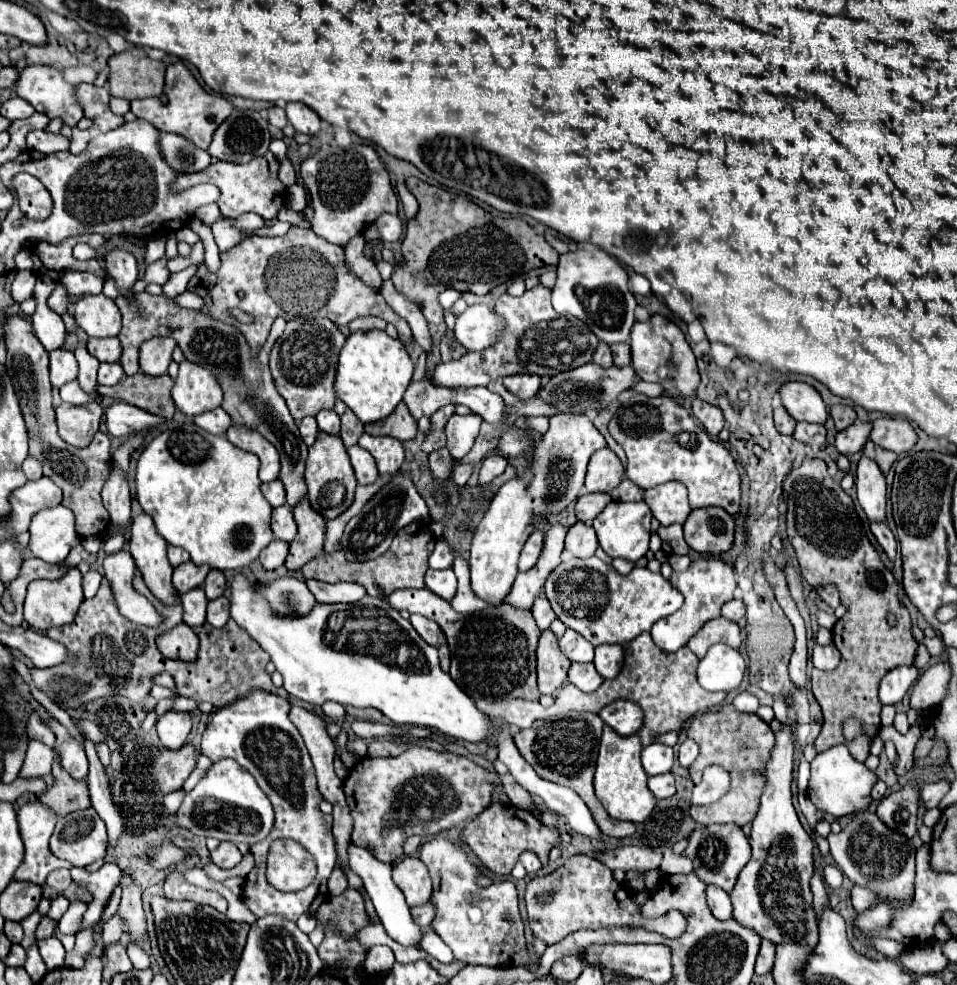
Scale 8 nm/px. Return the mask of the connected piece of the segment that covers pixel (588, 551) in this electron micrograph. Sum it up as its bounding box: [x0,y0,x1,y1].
[565,522,599,558]

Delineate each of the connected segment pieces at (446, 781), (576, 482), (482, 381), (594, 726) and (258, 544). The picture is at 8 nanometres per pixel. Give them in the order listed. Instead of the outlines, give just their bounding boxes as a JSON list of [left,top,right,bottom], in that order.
[[343,746,533,864],[469,414,607,606],[433,284,599,390],[513,714,635,838],[135,422,275,570]]

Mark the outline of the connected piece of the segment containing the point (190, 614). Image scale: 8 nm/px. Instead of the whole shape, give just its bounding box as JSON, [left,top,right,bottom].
[181,588,207,628]

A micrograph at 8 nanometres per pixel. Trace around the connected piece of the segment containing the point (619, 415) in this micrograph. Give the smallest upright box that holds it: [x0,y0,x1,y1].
[609,394,741,516]

